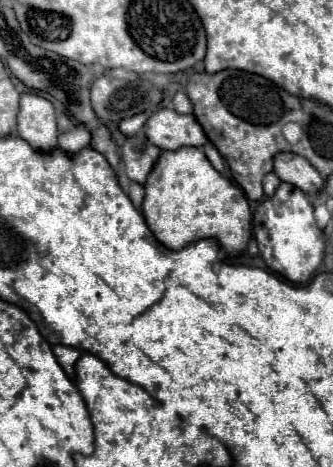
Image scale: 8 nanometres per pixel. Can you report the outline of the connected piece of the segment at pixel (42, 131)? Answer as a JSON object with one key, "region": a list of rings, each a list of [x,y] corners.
{"region":[[[35,92],[21,94],[17,134],[23,140],[29,140],[33,148],[53,148],[59,136],[53,104]]]}

